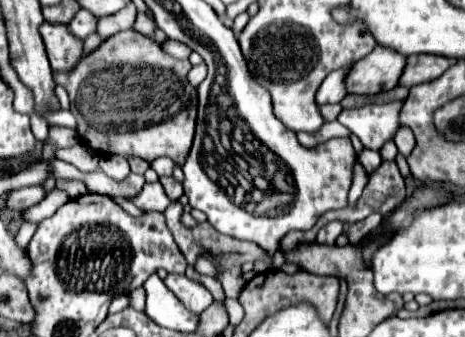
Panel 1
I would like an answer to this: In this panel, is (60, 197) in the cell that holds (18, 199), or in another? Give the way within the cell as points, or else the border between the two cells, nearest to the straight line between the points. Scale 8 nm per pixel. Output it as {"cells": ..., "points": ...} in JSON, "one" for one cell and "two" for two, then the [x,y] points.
{"cells":"two","points":[[25,212],[27,208],[30,208],[31,206],[34,206],[35,204],[41,202],[41,200],[43,200],[43,198],[45,198],[47,194]]}

